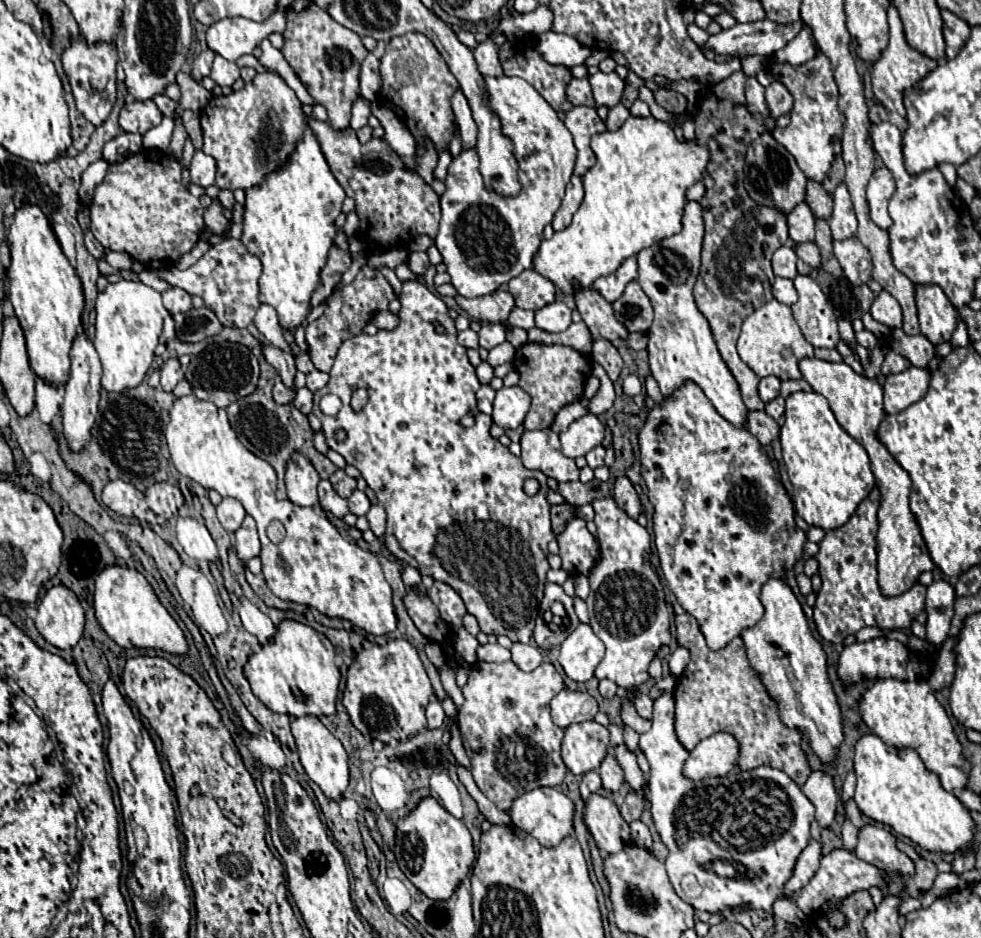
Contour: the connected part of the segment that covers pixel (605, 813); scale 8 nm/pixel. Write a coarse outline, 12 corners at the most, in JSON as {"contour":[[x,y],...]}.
{"contour":[[597,792],[583,822],[607,854],[629,842],[615,802]]}

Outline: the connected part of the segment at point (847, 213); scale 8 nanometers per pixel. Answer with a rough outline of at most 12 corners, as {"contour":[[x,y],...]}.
{"contour":[[845,184],[835,190],[829,220],[833,240],[855,236],[851,196]]}

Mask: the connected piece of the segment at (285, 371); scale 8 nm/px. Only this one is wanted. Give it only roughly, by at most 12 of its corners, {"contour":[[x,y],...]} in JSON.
{"contour":[[263,346],[267,362],[279,372],[283,384],[295,388],[293,356]]}

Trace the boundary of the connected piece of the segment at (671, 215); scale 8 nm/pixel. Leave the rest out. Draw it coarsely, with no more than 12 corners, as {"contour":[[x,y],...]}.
{"contour":[[669,122],[595,134],[571,226],[533,268],[565,294],[681,230],[711,160]]}

